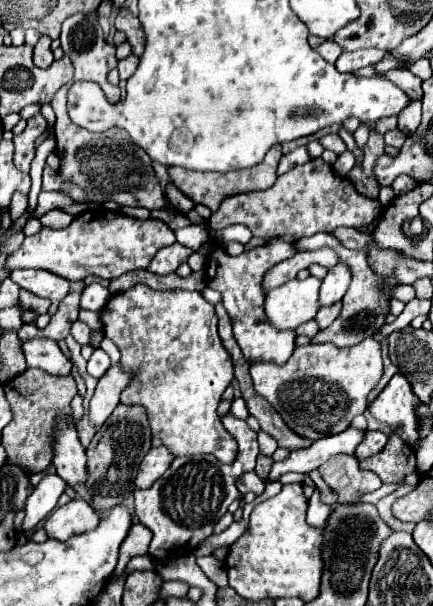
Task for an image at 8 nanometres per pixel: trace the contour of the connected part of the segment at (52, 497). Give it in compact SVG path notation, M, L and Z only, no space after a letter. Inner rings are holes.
M46 474L42 478L42 482L28 496L28 502L24 508L26 516L20 526L22 532L34 530L38 526L38 522L42 522L56 508L56 502L58 502L60 494L64 492L64 486L66 486L66 482L62 482L62 478L58 478L58 474Z

